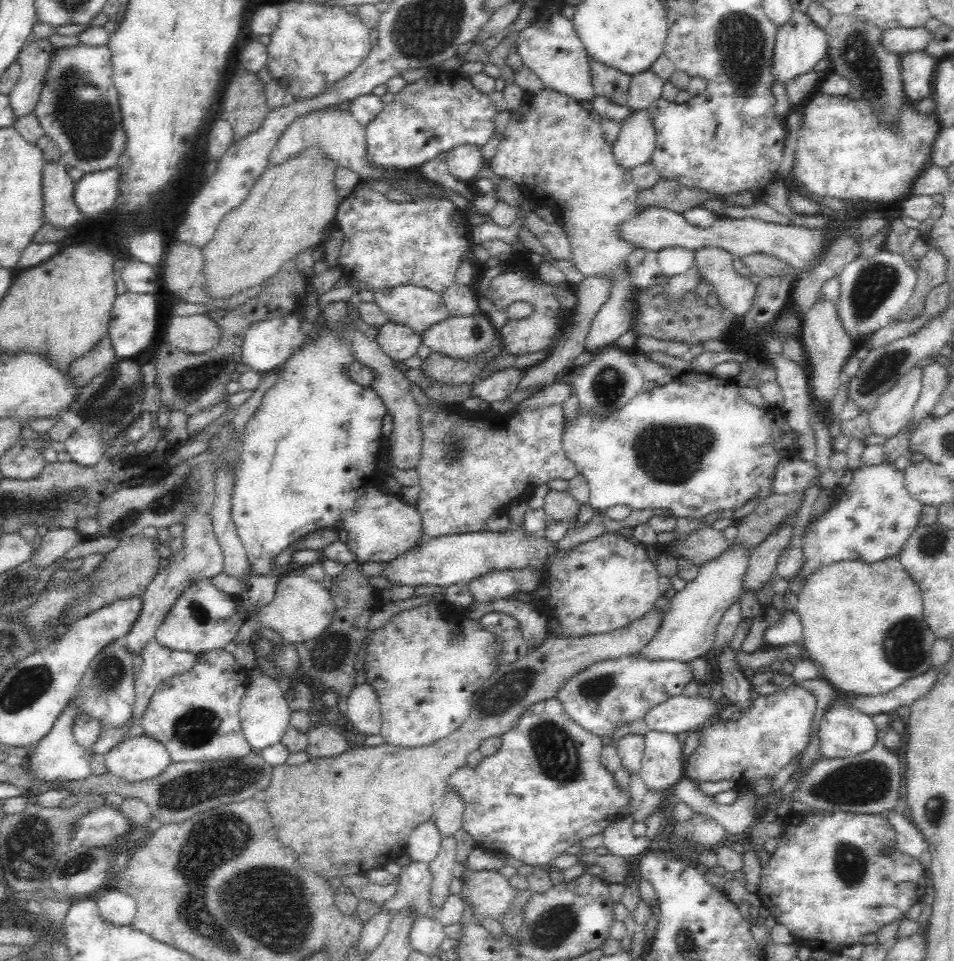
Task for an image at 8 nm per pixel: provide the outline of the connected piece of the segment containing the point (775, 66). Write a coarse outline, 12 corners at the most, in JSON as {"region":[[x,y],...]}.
{"region":[[793,11],[776,35],[778,84],[827,58],[825,29]]}

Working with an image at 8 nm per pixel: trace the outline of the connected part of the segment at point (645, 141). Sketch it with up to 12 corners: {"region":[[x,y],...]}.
{"region":[[647,108],[619,123],[613,155],[622,168],[651,162],[656,129]]}

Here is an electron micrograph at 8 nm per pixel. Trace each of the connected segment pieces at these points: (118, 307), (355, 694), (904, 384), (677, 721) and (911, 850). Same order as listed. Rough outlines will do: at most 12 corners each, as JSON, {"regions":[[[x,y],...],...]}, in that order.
{"regions":[[[156,294],[114,298],[108,338],[118,359],[156,340]],[[372,684],[356,686],[348,721],[360,734],[381,734],[380,700]],[[916,366],[865,413],[874,433],[908,424],[921,393]],[[700,695],[672,696],[652,708],[648,730],[698,730],[721,714],[725,702]],[[894,810],[886,818],[895,831],[894,848],[930,870],[931,852],[906,814]]]}

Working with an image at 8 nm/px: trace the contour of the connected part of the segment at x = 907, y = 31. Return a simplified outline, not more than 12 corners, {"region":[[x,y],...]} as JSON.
{"region":[[922,27],[883,30],[890,53],[924,50],[934,36]]}

